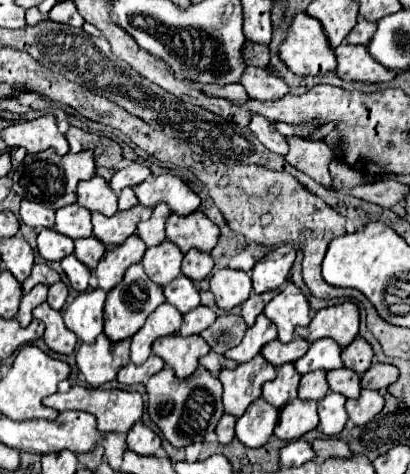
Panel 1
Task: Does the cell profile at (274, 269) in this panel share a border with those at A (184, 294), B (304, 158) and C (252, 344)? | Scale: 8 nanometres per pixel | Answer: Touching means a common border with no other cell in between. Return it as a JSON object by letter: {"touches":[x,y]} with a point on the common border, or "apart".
{"A":"apart","B":"apart","C":"apart"}

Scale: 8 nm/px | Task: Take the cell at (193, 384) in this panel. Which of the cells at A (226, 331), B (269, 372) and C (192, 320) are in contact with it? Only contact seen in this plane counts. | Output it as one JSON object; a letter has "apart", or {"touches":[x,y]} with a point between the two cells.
{"A":"apart","B":{"touches":[222,393]},"C":"apart"}

